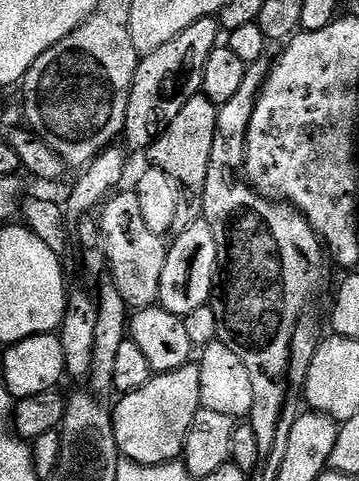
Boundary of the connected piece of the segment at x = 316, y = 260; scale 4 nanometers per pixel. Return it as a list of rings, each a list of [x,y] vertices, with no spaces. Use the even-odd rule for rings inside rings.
[[[267,59],[255,60],[244,69],[242,86],[230,98],[230,102],[219,105],[216,114],[216,133],[214,150],[210,150],[210,166],[206,174],[206,186],[202,193],[202,216],[207,220],[210,230],[214,230],[214,242],[218,250],[218,294],[210,303],[218,318],[216,339],[220,340],[250,370],[250,382],[254,385],[254,406],[246,418],[254,430],[261,457],[267,458],[274,446],[274,433],[278,430],[278,418],[288,397],[288,363],[290,362],[290,342],[294,330],[300,325],[308,303],[320,288],[324,276],[326,252],[316,231],[308,225],[308,220],[287,202],[277,202],[263,192],[257,192],[241,176],[244,166],[244,147],[250,118],[254,114],[256,100],[264,89],[270,64]]]

